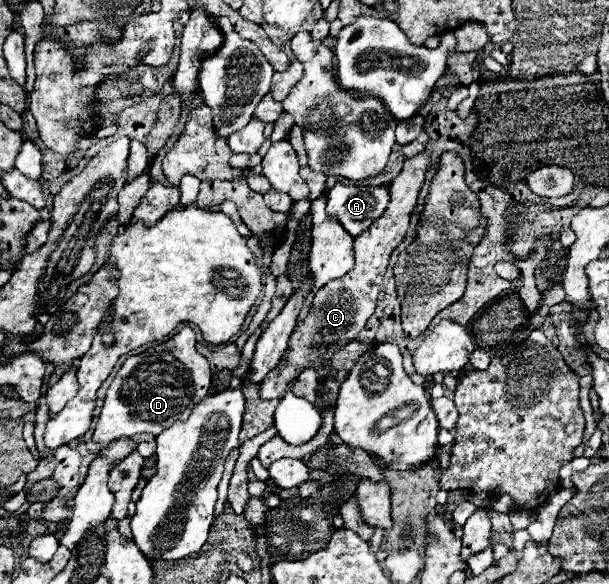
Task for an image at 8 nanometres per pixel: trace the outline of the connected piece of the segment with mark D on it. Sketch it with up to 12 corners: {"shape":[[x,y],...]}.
{"shape":[[190,326],[126,358],[92,442],[158,436],[208,394]]}

